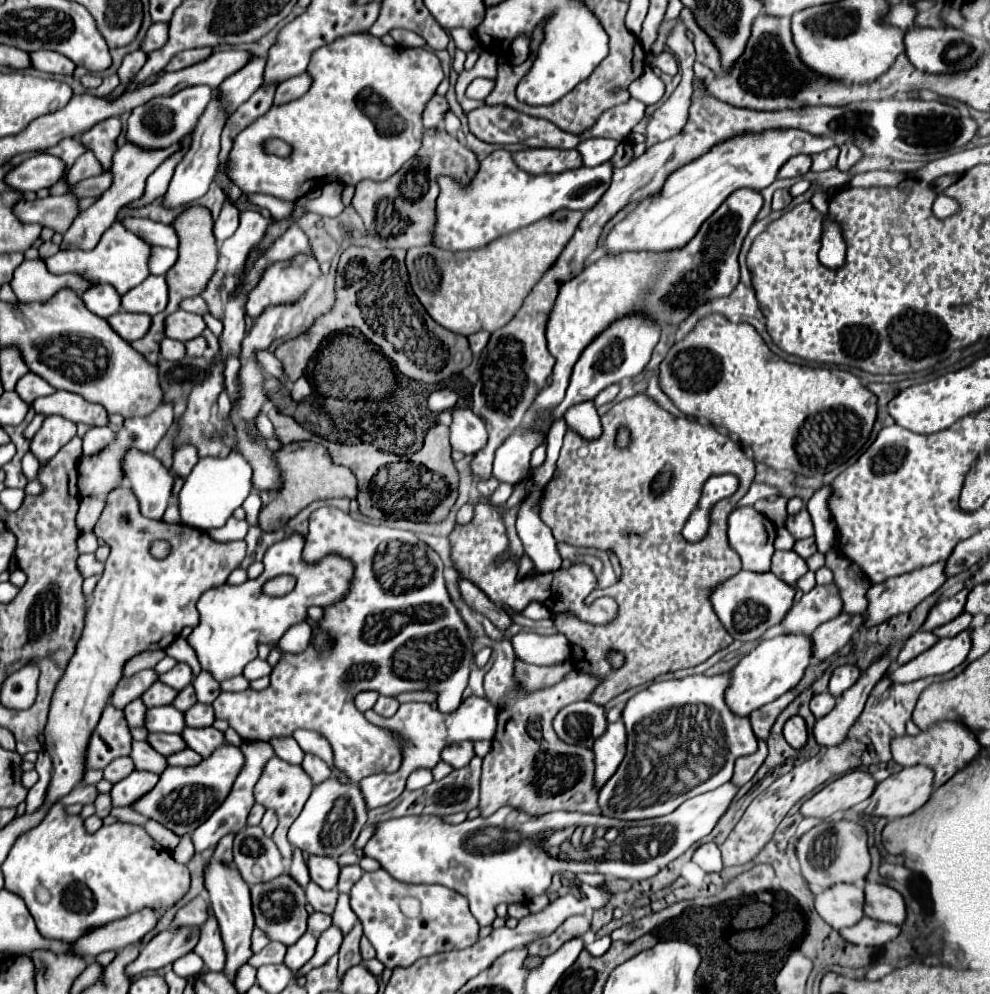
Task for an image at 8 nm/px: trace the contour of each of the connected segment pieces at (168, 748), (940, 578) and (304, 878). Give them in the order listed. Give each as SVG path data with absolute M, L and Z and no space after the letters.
M149 732L149 734L147 734L147 742L149 742L149 746L151 746L153 750L157 750L157 752L163 754L163 756L169 756L169 754L175 754L177 750L187 748L187 746L181 742L179 734L155 734L155 732Z
M935 562L931 566L921 566L909 574L901 574L901 576L895 576L895 578L889 578L881 584L873 584L869 588L869 608L867 608L867 622L865 622L865 628L869 626L875 626L877 622L885 622L889 620L891 616L897 616L901 612L911 612L923 598L927 598L929 594L933 594L945 580L945 564L947 562Z
M295 848L293 862L291 862L291 866L289 866L289 876L291 876L297 884L301 884L303 888L305 888L305 886L307 886L307 882L311 880L311 878L309 878L307 864L305 864L305 860L303 860L303 852L299 852L297 848Z

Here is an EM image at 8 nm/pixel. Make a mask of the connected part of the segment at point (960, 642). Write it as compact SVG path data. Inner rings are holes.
M971 630L961 632L955 638L943 638L933 648L919 654L911 662L895 666L889 672L889 680L891 684L907 684L925 676L945 674L957 668L965 660L969 650L971 650Z

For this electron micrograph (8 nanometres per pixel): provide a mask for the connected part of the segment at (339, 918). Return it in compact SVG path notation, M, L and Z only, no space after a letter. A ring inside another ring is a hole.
M341 894L339 902L337 902L337 910L333 912L333 924L335 924L343 934L347 934L347 932L357 924L357 916L355 916L355 912L353 912L351 906L349 906L349 896L347 896L347 894Z

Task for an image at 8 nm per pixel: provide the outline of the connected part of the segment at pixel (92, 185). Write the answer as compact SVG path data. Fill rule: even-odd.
M103 172L103 174L99 174L99 176L93 176L93 178L87 178L87 180L79 182L73 192L75 192L79 198L101 196L111 184L113 184L113 174L111 174L111 172Z

